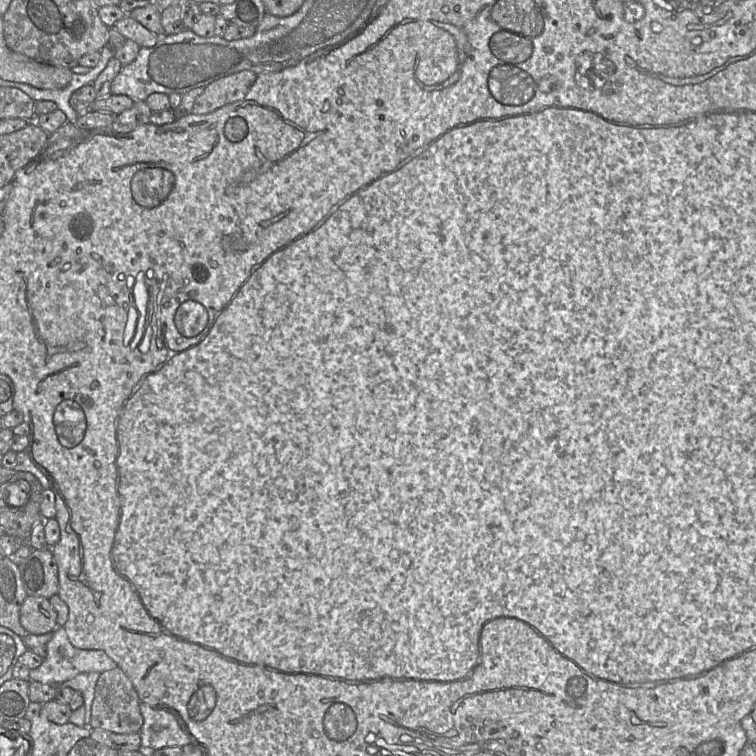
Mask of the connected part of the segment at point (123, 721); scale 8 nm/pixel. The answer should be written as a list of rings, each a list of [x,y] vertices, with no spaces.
[[[119,667],[101,672],[95,687],[90,727],[118,734],[129,734],[139,733],[143,722],[140,699],[128,676]]]

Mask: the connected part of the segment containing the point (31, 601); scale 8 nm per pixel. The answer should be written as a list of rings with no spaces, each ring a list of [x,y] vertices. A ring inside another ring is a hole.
[[[27,596],[20,608],[20,623],[28,634],[53,633],[57,626],[57,612],[48,598]]]

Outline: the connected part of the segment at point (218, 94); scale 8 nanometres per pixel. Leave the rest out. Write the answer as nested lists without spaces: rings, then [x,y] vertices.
[[[243,70],[212,82],[196,98],[192,113],[208,114],[224,105],[242,100],[256,77],[253,71]]]

